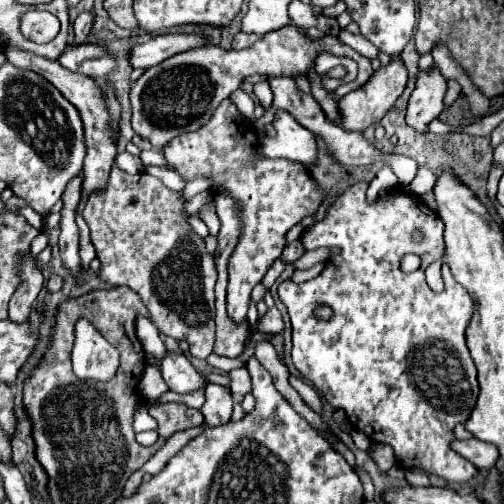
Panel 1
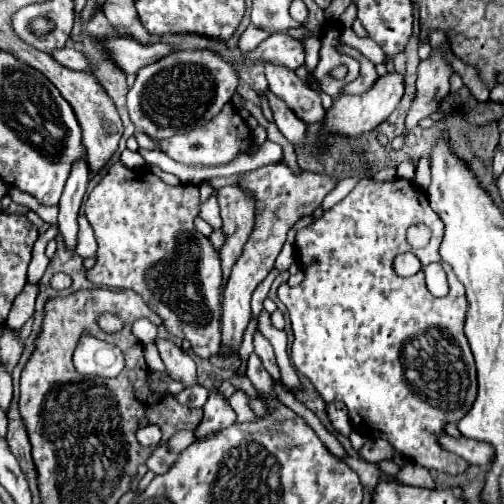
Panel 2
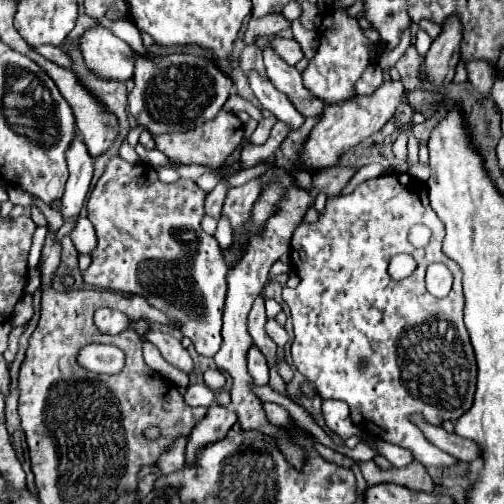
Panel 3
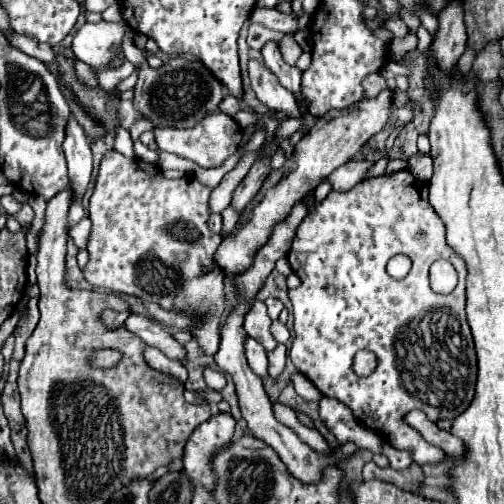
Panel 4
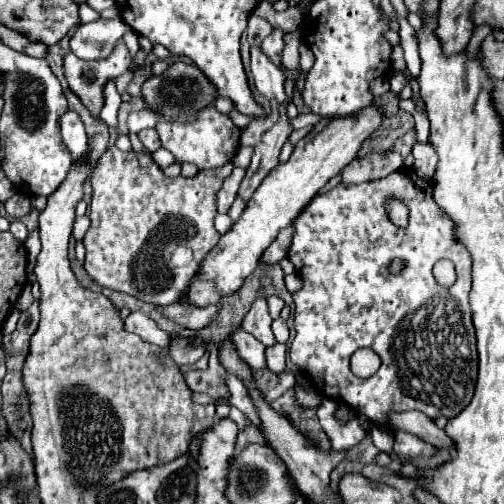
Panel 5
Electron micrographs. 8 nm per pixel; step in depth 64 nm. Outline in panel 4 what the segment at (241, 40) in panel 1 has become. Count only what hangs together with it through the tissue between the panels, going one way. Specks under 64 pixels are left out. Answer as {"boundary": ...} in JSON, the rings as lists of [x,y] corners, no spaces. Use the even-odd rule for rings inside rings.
{"boundary":[[[254,8],[252,16],[250,16],[252,24],[262,24],[270,30],[280,30],[280,32],[296,32],[298,30],[298,20],[296,16],[288,16],[278,12],[276,8]]]}

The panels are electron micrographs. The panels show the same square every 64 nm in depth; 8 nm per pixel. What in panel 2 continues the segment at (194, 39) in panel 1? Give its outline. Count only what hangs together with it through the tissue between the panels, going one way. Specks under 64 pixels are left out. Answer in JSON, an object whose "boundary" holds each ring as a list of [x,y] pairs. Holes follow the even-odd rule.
{"boundary":[[[106,38],[104,46],[108,48],[112,60],[126,74],[136,74],[140,68],[154,64],[156,60],[160,60],[172,52],[172,46],[166,42],[140,44],[136,40],[122,40],[122,38],[116,38],[116,40]]]}

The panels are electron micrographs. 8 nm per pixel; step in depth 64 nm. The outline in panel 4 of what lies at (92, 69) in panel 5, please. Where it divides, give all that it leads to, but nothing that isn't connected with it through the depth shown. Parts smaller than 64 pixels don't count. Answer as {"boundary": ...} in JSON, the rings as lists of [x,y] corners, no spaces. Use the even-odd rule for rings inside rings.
{"boundary":[[[76,60],[76,74],[78,74],[78,78],[82,80],[82,82],[86,82],[86,84],[90,84],[90,86],[96,86],[98,82],[96,82],[96,76],[94,76],[94,72],[84,64],[84,62],[80,62],[80,60]]]}

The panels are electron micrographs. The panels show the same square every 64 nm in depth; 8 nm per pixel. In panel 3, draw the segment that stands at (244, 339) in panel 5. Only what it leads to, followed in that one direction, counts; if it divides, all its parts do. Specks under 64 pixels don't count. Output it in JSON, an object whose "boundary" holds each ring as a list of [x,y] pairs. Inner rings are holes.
{"boundary":[[[250,346],[248,350],[248,374],[252,376],[254,384],[268,384],[268,366],[266,358],[256,346]]]}

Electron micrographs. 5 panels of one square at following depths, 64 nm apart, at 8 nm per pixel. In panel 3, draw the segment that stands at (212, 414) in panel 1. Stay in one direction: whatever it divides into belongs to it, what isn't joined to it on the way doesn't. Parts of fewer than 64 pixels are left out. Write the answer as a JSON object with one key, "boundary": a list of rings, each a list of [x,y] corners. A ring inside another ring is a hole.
{"boundary":[[[216,402],[208,406],[204,420],[196,424],[196,428],[190,434],[190,442],[186,446],[186,460],[194,460],[196,450],[202,448],[204,444],[224,438],[234,424],[236,424],[236,414],[230,408],[218,406]]]}

